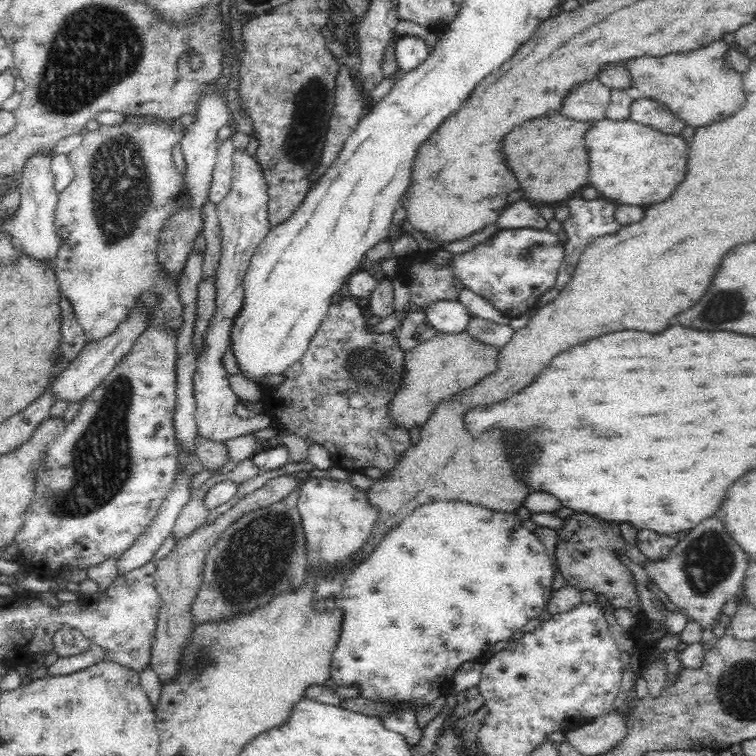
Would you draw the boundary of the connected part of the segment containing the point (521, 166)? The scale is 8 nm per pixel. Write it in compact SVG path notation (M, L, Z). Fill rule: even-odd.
M560 114L553 118L528 120L504 136L500 142L504 164L508 164L512 176L520 180L520 190L526 198L554 203L572 198L572 192L584 187L588 182L588 161L583 136L591 124L592 121L576 121Z

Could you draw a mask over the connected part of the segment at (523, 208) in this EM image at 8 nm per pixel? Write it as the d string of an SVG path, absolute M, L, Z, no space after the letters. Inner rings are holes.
M516 202L510 208L506 208L494 221L498 230L502 229L545 229L548 223L531 205L526 202Z

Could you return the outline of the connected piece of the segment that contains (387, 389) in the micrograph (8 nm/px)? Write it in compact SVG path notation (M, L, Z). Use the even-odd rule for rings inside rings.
M348 298L348 300L340 302L338 306L330 306L326 318L324 322L322 322L320 328L316 331L316 334L314 334L308 350L304 352L300 360L297 360L290 368L288 368L288 370L286 370L286 374L283 374L288 380L286 380L282 386L274 386L274 392L272 392L274 398L268 398L266 410L270 412L270 418L271 416L276 416L279 426L288 428L288 430L292 430L292 432L295 432L296 434L300 434L308 444L318 441L322 446L325 446L331 456L332 466L337 466L346 470L350 470L350 468L378 466L382 471L390 471L396 466L397 461L400 460L400 456L404 456L404 452L410 448L411 444L410 437L408 436L409 431L406 428L395 428L395 423L390 419L390 416L388 416L387 409L387 404L391 402L391 398L394 396L395 392L399 390L398 386L403 379L404 357L405 353L403 352L403 349L399 347L399 344L392 336L390 336L390 334L374 336L374 334L370 334L370 332L364 328L364 314L360 312L358 304L352 302L352 299Z

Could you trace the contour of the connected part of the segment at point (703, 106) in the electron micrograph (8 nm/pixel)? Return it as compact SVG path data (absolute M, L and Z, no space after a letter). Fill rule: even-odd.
M721 39L703 48L682 54L626 59L622 66L628 70L631 86L639 90L641 96L666 105L674 117L695 130L698 127L708 126L712 122L729 118L745 104L743 76L725 64L727 55L731 51L730 45Z

